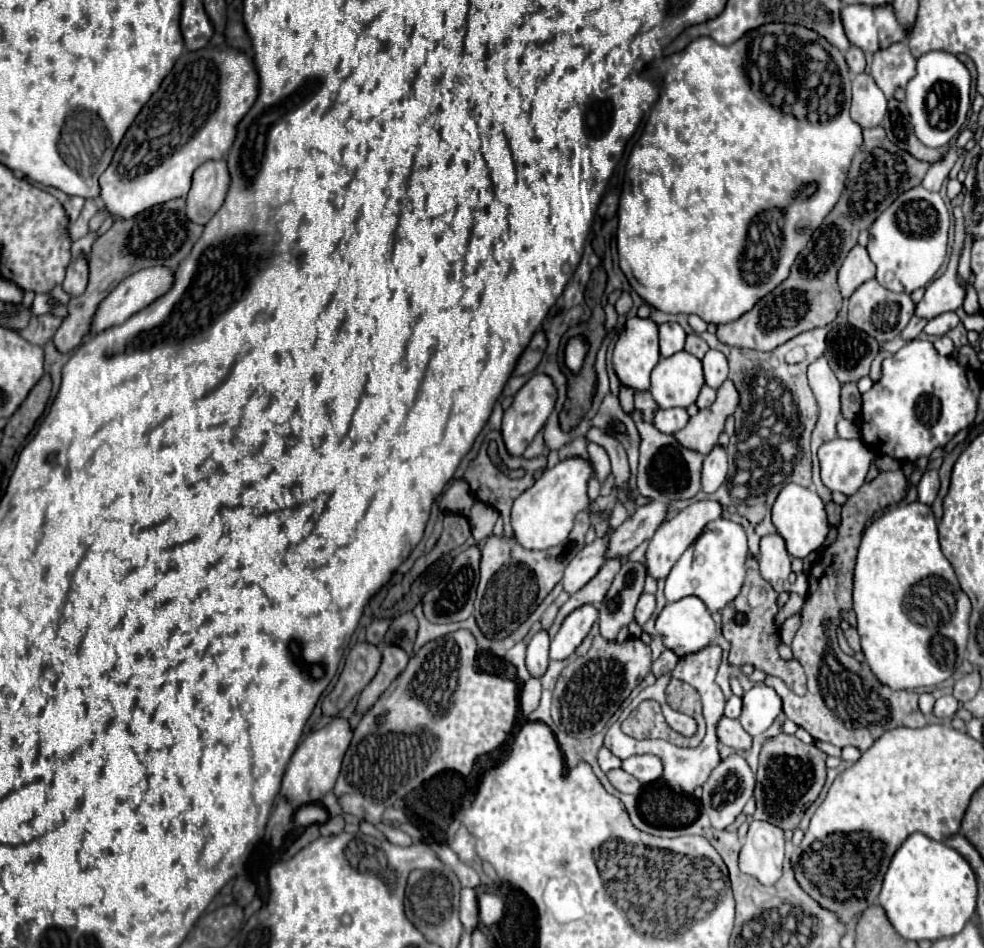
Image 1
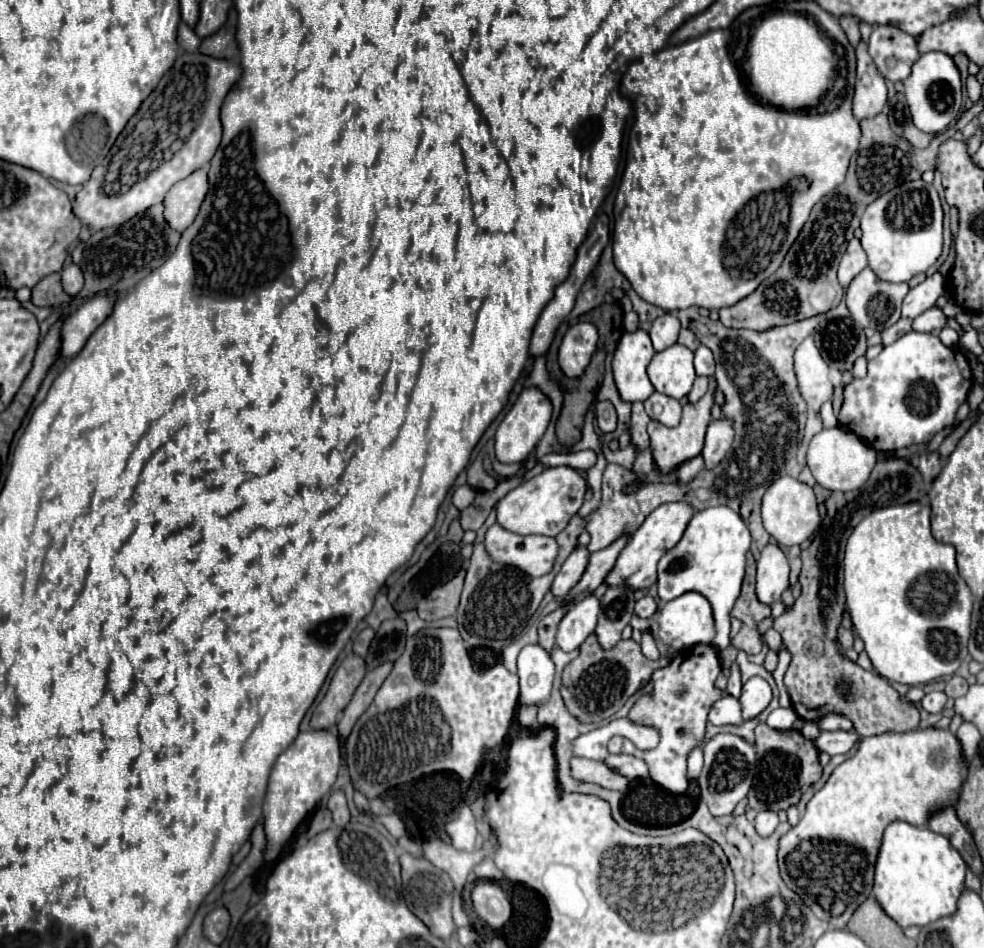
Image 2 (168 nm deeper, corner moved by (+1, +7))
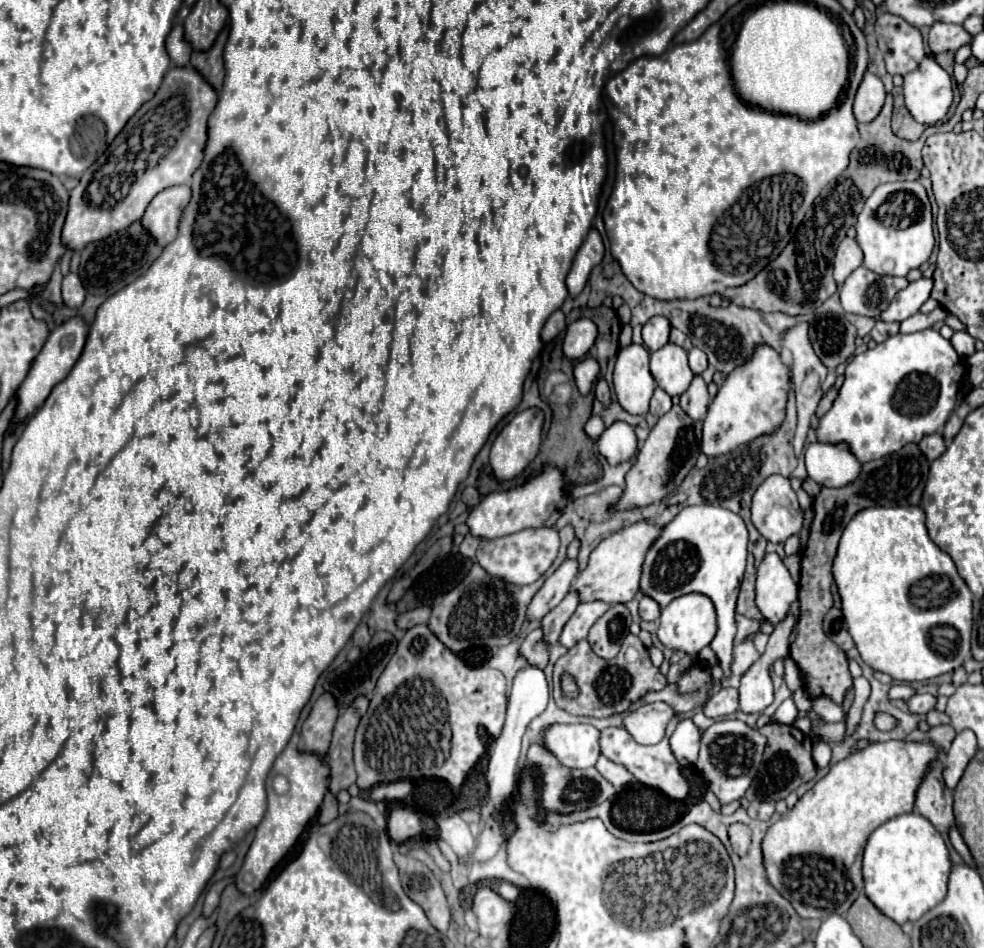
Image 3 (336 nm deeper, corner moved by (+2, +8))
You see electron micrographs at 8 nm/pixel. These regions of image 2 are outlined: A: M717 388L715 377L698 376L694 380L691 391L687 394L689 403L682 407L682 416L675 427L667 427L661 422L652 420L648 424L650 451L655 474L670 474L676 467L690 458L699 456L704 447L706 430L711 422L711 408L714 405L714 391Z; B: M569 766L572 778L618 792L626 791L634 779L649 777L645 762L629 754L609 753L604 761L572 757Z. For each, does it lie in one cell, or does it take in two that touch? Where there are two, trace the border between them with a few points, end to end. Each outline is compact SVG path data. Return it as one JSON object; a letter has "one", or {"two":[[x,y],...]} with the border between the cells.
{"A":{"two":[[708,377],[705,392],[697,401],[689,403]]},"B":{"two":[[604,761],[609,768],[630,780]]}}

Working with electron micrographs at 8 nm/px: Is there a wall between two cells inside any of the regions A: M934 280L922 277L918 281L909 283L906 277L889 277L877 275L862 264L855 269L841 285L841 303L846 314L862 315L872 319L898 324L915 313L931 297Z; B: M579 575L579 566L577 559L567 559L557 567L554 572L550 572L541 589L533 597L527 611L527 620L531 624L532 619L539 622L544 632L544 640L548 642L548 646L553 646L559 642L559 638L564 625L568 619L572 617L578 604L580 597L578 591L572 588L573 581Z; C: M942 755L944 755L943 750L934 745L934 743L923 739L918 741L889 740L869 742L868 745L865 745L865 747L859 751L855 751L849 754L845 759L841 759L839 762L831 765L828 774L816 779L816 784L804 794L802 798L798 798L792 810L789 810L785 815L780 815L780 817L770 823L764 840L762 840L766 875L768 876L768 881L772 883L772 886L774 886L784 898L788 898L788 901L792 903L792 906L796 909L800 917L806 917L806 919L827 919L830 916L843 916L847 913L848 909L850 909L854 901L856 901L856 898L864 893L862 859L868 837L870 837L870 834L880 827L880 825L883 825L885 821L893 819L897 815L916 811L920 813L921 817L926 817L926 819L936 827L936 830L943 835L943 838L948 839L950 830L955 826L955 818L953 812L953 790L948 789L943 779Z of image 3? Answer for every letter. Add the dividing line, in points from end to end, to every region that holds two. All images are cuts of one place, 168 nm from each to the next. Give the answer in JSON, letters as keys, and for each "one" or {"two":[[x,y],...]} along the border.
{"A":{"two":[[909,284],[893,297],[889,305],[879,315],[879,319]]},"B":{"two":[[571,587],[561,601],[539,622]]},"C":{"two":[[941,759],[934,760],[929,765],[928,770],[919,783],[915,791],[915,810]]}}

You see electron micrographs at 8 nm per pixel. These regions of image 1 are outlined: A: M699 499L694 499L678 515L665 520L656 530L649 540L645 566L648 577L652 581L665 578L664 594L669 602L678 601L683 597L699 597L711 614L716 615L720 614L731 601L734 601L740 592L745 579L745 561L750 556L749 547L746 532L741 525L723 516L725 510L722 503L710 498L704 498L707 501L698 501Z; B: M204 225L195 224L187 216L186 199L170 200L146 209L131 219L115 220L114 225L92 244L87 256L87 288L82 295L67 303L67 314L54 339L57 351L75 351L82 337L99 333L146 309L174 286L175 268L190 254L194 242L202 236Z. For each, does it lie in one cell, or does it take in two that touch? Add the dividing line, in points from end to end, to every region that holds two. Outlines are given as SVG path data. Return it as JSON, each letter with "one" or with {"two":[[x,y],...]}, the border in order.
{"A":{"two":[[722,516],[712,520],[702,530],[664,577]]},"B":{"two":[[174,268],[157,264],[140,268],[126,276],[99,303],[89,328],[90,333]]}}

